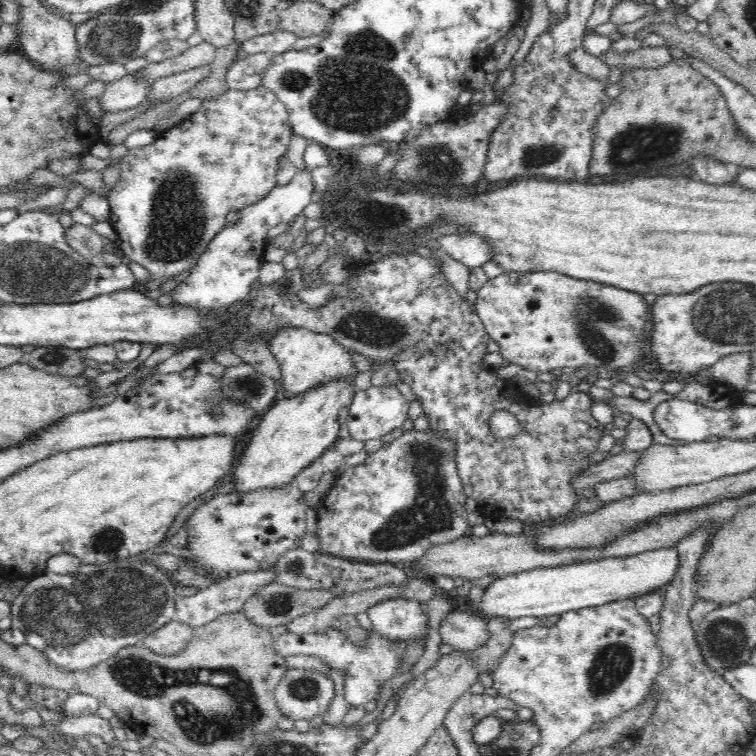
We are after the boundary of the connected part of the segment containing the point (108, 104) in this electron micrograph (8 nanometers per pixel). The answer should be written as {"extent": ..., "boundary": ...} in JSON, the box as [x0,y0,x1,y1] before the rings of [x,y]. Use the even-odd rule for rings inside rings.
{"extent":[99,73,151,112],"boundary":[[[128,73],[124,78],[106,84],[99,98],[100,106],[104,112],[134,108],[148,98],[150,84],[151,80],[143,80]]]}

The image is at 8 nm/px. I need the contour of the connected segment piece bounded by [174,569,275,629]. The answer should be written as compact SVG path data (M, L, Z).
M273 569L259 570L254 572L243 572L226 576L218 582L214 582L190 596L182 596L176 592L176 614L174 620L187 624L194 628L205 626L208 622L216 620L218 616L226 614L226 612L238 612L243 610L244 603L250 596L263 586L270 584L275 579L275 572Z

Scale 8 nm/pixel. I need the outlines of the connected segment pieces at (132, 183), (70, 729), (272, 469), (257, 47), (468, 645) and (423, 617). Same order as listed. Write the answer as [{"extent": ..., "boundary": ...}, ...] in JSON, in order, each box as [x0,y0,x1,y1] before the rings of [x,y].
[{"extent":[107,86,293,280],"boundary":[[[261,86],[251,88],[250,90],[232,90],[229,88],[224,94],[216,98],[203,99],[198,110],[193,111],[190,116],[182,119],[177,125],[159,133],[153,143],[143,147],[128,149],[126,156],[118,164],[116,173],[119,175],[119,180],[115,182],[107,196],[111,210],[108,221],[117,234],[116,241],[118,242],[118,247],[123,250],[123,254],[126,254],[130,261],[138,262],[139,265],[142,265],[149,271],[150,275],[154,275],[156,280],[166,276],[173,278],[187,271],[191,272],[192,268],[198,263],[202,253],[206,252],[210,240],[218,232],[222,232],[222,228],[226,226],[226,216],[230,212],[238,212],[242,208],[246,208],[246,204],[256,204],[258,200],[262,200],[276,186],[278,160],[285,156],[293,133],[286,105],[273,92]]]},{"extent":[53,714,116,745],"boundary":[[[97,714],[81,715],[79,717],[64,716],[53,726],[56,731],[61,731],[60,734],[67,734],[71,738],[84,738],[85,735],[94,734],[102,737],[107,745],[116,741],[110,721]]]},{"extent":[227,380,356,492],"boundary":[[[330,380],[318,384],[316,388],[279,401],[267,410],[227,478],[234,483],[233,492],[252,492],[294,483],[293,479],[301,470],[310,466],[326,449],[333,448],[339,439],[341,424],[347,422],[356,394],[352,381]]]},{"extent":[239,29,298,56],"boundary":[[[278,29],[263,35],[258,35],[241,43],[239,56],[260,54],[282,54],[292,49],[298,37],[292,32]]]},{"extent":[439,606,490,651],"boundary":[[[455,606],[441,621],[439,633],[442,642],[455,650],[473,651],[486,644],[490,632],[485,617],[472,609]]]},{"extent":[367,598,428,645],"boundary":[[[392,598],[370,606],[367,614],[373,624],[373,630],[386,640],[397,640],[406,645],[410,640],[420,640],[428,628],[428,615],[422,611],[422,604],[413,599]]]}]

